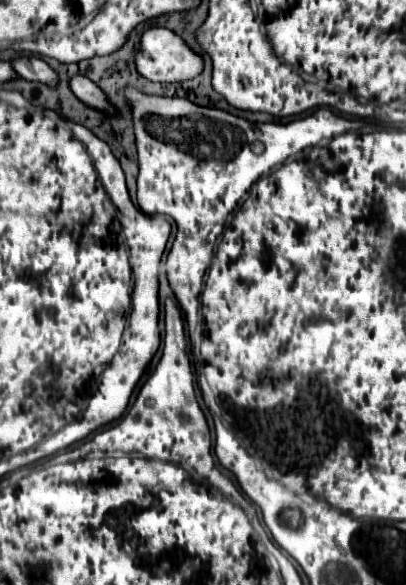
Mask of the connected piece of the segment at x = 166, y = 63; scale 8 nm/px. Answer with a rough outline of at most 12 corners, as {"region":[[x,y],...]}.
{"region":[[148,28],[136,68],[150,82],[196,78],[200,54],[168,28]]}

